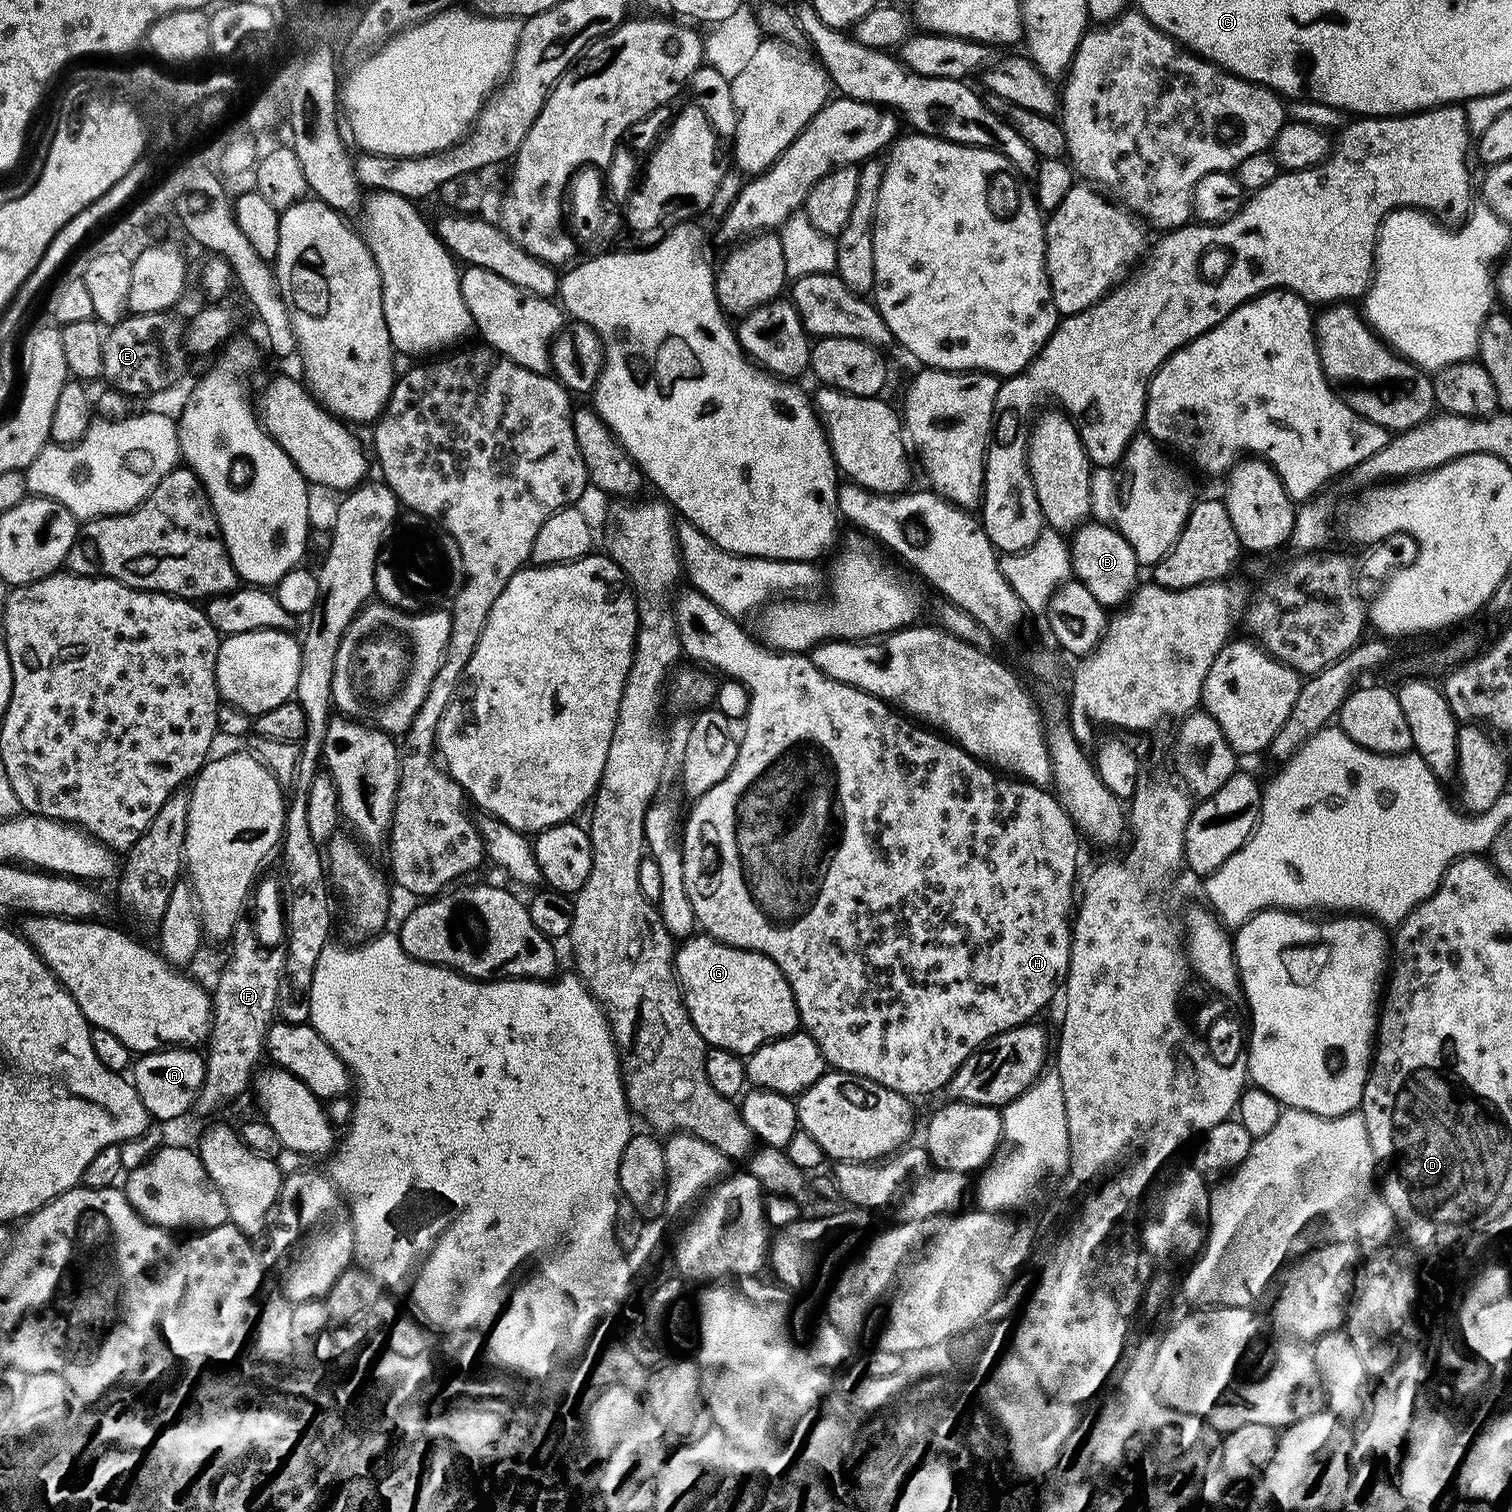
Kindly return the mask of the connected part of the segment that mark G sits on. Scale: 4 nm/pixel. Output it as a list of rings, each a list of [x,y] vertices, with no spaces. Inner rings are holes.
[[[693,934],[681,944],[684,945],[681,948],[679,945],[674,952],[676,979],[688,1017],[694,1022],[698,1034],[702,1034],[705,1045],[725,1048],[746,1058],[762,1045],[789,1036],[800,1028],[800,1015],[796,1009],[794,994],[790,990],[790,982],[786,982],[780,967],[768,956],[745,948],[732,948],[707,934]]]

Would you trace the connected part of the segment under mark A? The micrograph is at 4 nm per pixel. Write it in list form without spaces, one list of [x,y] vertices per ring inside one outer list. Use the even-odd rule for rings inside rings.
[[[169,1046],[145,1052],[137,1060],[140,1061],[131,1065],[130,1079],[153,1121],[176,1120],[193,1107],[204,1080],[205,1057],[199,1051],[188,1046]]]

